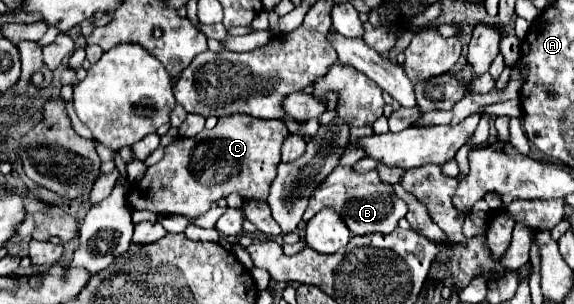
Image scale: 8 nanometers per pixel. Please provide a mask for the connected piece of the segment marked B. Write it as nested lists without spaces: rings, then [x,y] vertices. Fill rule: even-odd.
[[[341,166],[337,168],[321,186],[317,186],[317,190],[313,192],[313,196],[309,198],[309,206],[303,214],[303,220],[311,220],[319,210],[323,210],[325,206],[337,210],[337,214],[341,214],[341,218],[345,218],[345,224],[349,226],[349,232],[353,236],[365,236],[365,234],[391,234],[399,220],[405,218],[407,214],[407,204],[395,196],[393,186],[383,182],[377,174],[377,170],[359,174],[355,172],[351,166]],[[363,184],[381,184],[377,188],[377,192],[363,192]]]

